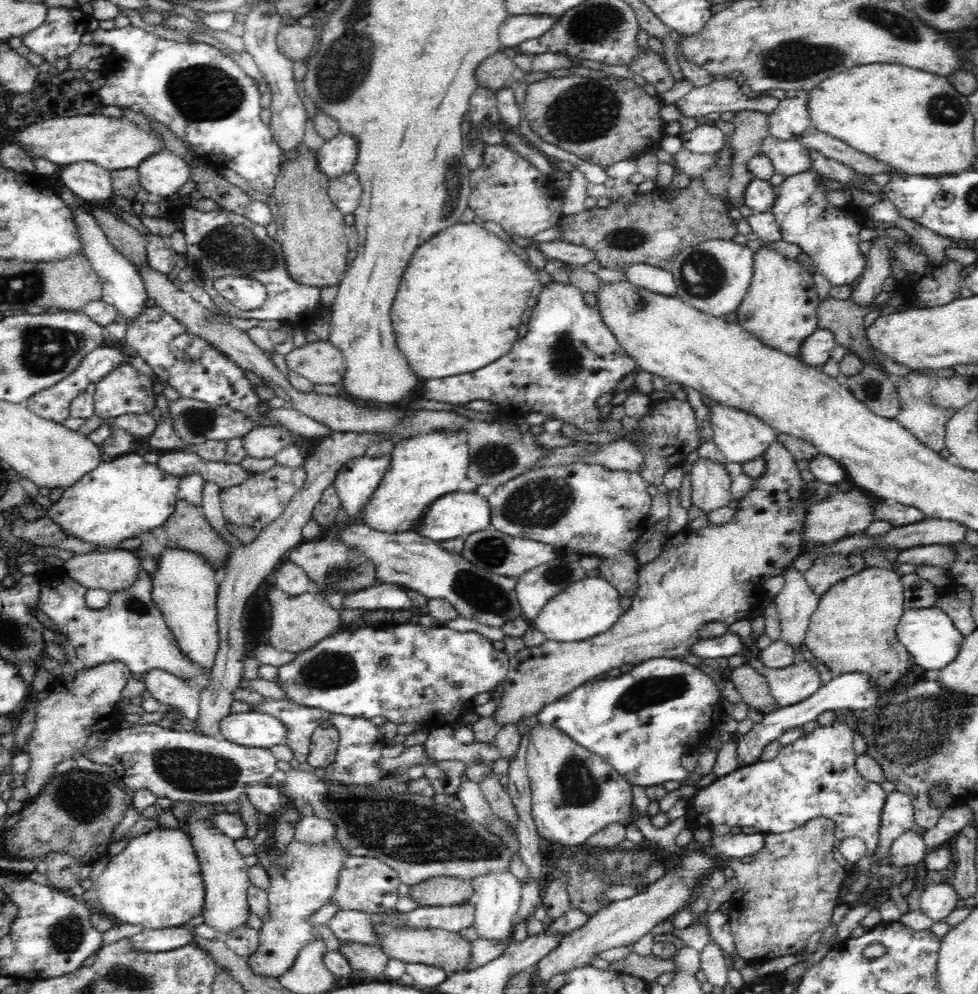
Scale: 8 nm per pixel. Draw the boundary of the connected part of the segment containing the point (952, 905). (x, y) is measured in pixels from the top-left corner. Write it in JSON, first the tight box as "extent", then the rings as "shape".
{"extent":[919,884,960,924],"shape":[[[951,884],[928,886],[919,898],[919,910],[935,924],[943,924],[944,918],[960,906],[956,889]]]}

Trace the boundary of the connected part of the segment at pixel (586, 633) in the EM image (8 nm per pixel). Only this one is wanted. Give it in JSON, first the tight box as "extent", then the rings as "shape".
{"extent":[531,576,625,642],"shape":[[[601,576],[586,577],[552,597],[531,620],[531,625],[546,637],[546,641],[578,642],[598,636],[610,630],[625,611],[620,607],[621,595],[608,580]]]}

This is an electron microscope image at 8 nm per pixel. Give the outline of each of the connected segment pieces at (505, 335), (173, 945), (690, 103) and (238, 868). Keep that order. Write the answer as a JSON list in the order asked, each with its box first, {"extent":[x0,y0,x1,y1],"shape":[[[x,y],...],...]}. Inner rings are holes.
[{"extent":[392,221,540,380],"shape":[[[458,221],[456,224],[441,230],[436,236],[427,240],[421,247],[418,247],[410,262],[408,268],[402,276],[402,284],[400,290],[396,294],[394,306],[392,306],[392,322],[394,322],[394,330],[396,330],[396,340],[398,340],[398,348],[402,352],[402,356],[408,360],[408,364],[412,366],[412,370],[428,380],[434,378],[446,378],[446,376],[458,376],[462,372],[474,372],[478,368],[484,368],[488,364],[492,364],[494,360],[498,360],[500,356],[504,356],[513,347],[513,344],[518,338],[518,326],[520,326],[520,318],[524,314],[524,310],[528,308],[528,299],[532,294],[534,286],[540,285],[540,281],[536,277],[536,270],[529,262],[524,261],[521,257],[516,255],[508,244],[496,236],[496,234],[489,232],[483,226],[481,221],[472,221],[471,223],[462,223]]]},{"extent":[127,926,196,952],"shape":[[[191,926],[143,929],[127,939],[139,952],[166,952],[188,945],[192,939],[196,939],[196,936]]]},{"extent":[675,76,780,119],"shape":[[[737,76],[714,80],[710,86],[694,87],[675,106],[682,116],[698,119],[710,113],[738,113],[744,110],[770,115],[779,106],[780,100],[771,96],[748,98],[738,85]]]},{"extent":[184,804,251,937],"shape":[[[195,804],[198,804],[198,808],[188,814],[186,818],[188,826],[184,826],[184,830],[186,834],[192,836],[192,846],[196,851],[205,884],[205,903],[201,914],[203,923],[224,937],[248,922],[250,909],[246,890],[251,884],[248,874],[249,866],[244,861],[245,856],[234,847],[234,840],[222,834],[216,824],[213,824],[215,821],[213,818],[216,816],[214,806]]]}]

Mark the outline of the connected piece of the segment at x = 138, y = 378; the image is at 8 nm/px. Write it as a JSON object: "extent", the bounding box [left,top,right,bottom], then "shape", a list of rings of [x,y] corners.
{"extent":[94,362,157,418],"shape":[[[126,362],[109,372],[96,384],[94,392],[95,416],[116,418],[121,414],[150,412],[157,394],[154,382]]]}

